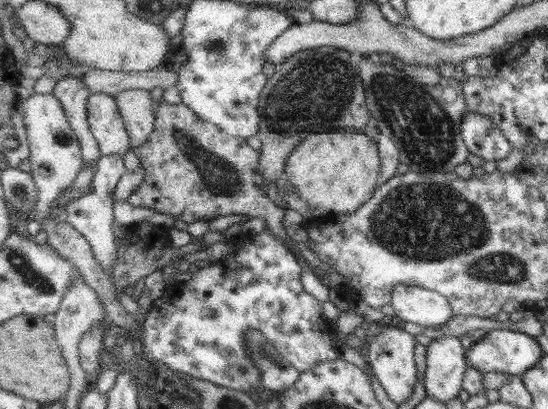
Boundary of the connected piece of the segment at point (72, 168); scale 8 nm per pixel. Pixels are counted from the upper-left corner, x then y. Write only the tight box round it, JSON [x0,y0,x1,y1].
[22,93,84,230]

